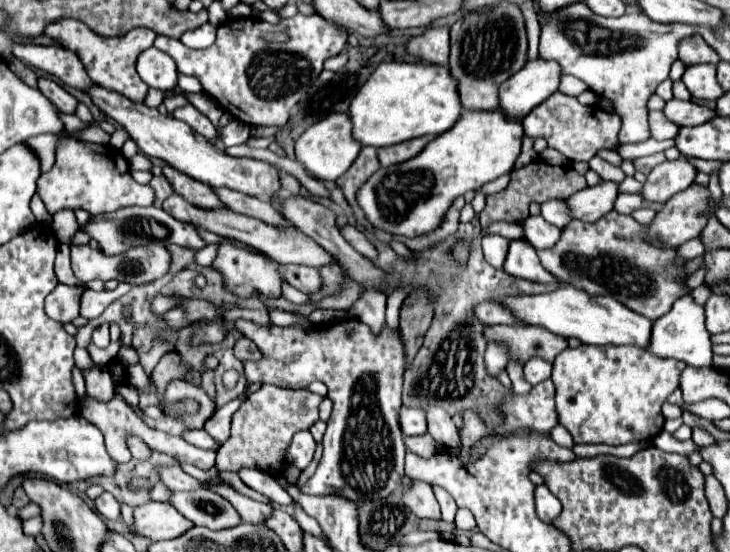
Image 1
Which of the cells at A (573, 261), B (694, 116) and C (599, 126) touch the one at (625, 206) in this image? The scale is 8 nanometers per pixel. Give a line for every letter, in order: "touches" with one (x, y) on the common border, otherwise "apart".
A: touches (622, 213)
B: apart
C: apart

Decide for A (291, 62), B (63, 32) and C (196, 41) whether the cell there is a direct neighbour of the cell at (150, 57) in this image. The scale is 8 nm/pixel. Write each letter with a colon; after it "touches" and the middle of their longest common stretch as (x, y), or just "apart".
A: touches (169, 55)
B: touches (137, 70)
C: apart

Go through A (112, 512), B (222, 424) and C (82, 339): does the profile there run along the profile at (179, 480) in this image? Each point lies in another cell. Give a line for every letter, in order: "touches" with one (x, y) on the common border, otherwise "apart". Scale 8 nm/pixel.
A: apart
B: apart
C: apart

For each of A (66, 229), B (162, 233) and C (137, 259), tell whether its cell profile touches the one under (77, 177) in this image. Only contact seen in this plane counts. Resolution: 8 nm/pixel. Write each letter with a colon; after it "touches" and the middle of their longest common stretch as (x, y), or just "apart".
A: touches (64, 208)
B: touches (122, 207)
C: apart

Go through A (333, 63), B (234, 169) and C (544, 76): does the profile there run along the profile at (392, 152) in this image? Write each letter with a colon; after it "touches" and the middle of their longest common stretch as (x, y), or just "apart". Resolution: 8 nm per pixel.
A: apart
B: apart
C: apart

